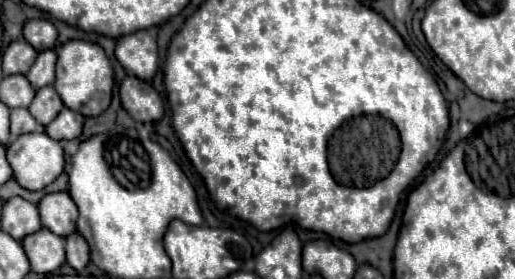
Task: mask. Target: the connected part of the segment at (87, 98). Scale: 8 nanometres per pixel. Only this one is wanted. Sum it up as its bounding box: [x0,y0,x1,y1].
[53,40,113,116]

